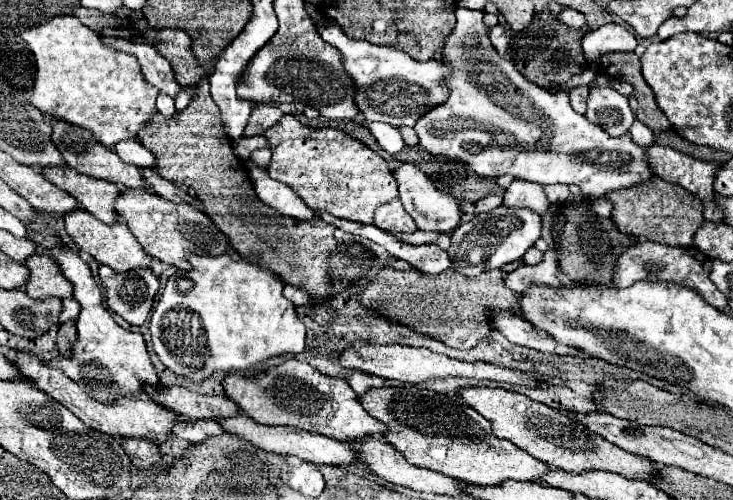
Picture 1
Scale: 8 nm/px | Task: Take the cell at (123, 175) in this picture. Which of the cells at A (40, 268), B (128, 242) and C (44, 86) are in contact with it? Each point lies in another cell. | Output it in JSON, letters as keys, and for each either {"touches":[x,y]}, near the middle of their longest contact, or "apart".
{"A":"apart","B":"apart","C":{"touches":[84,128]}}

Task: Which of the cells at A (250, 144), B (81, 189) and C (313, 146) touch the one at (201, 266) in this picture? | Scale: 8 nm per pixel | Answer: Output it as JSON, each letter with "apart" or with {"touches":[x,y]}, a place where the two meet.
{"A":"apart","B":"apart","C":"apart"}

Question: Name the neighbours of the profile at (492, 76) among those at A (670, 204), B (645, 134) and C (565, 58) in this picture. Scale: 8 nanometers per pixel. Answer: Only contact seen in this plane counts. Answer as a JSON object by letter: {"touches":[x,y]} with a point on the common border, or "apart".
{"A":{"touches":[627,186]},"B":{"touches":[634,141]},"C":{"touches":[531,80]}}

